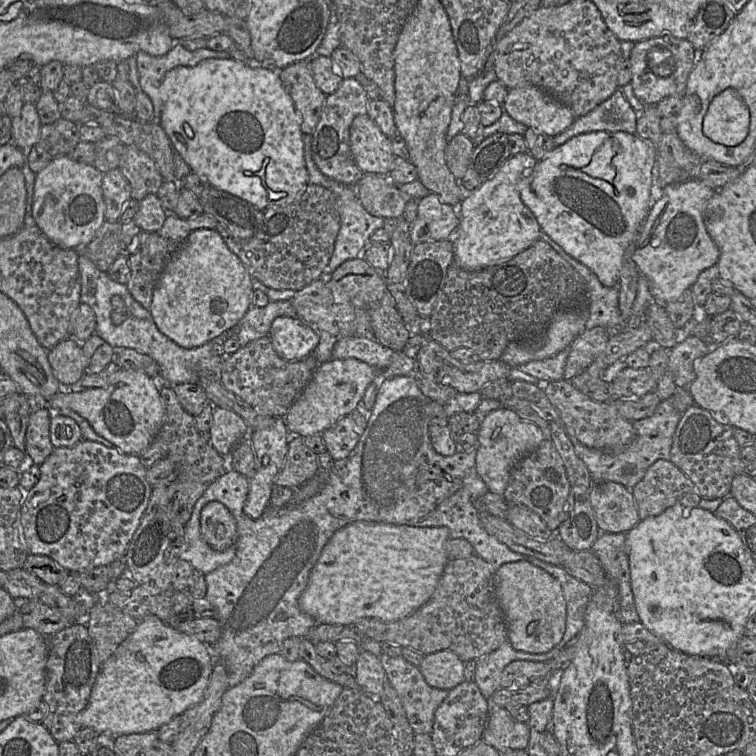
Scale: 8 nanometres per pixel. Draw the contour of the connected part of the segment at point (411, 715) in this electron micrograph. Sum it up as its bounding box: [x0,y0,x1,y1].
[379,653,447,734]

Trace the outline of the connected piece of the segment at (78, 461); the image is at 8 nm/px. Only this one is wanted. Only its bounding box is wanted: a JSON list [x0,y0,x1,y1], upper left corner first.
[20,439,152,573]

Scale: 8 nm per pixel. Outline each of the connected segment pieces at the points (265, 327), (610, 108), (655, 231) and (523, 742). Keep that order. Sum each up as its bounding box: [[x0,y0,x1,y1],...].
[[239,301,299,335],[554,89,638,147],[632,178,720,308],[482,706,530,753]]

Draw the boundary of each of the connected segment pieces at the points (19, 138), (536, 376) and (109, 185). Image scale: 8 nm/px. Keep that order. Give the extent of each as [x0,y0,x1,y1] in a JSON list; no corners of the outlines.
[[11,103,42,152],[508,348,569,385],[102,168,131,221]]

